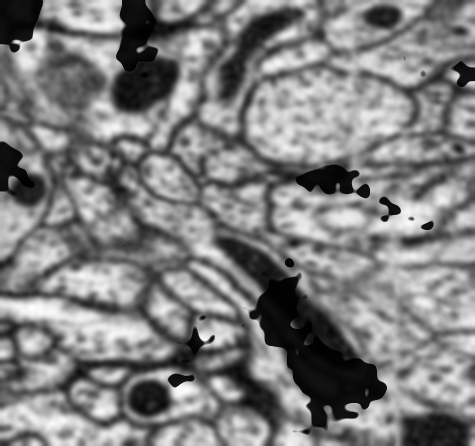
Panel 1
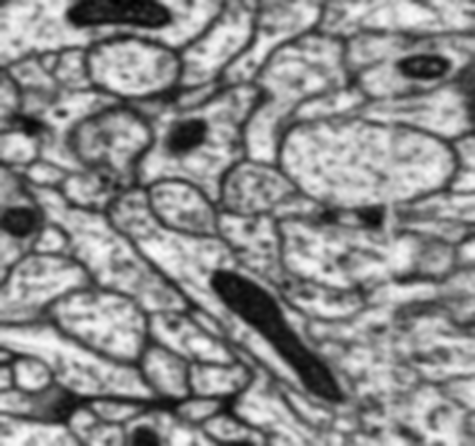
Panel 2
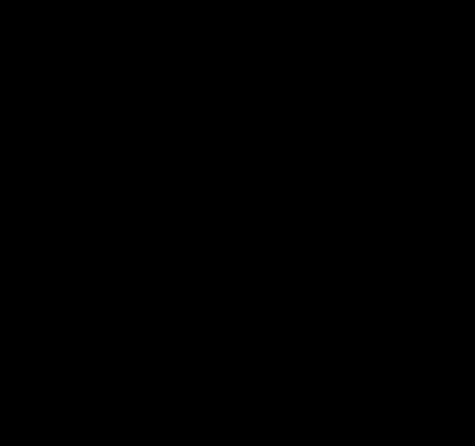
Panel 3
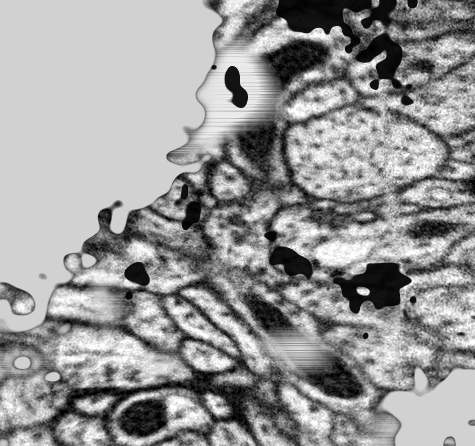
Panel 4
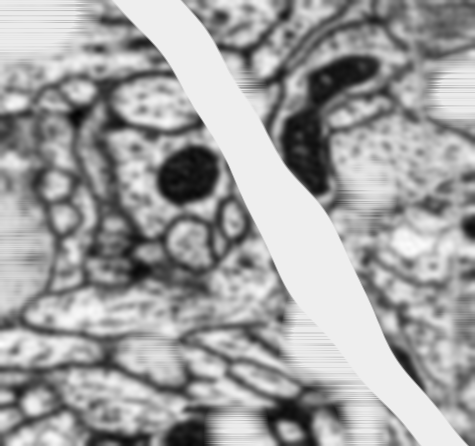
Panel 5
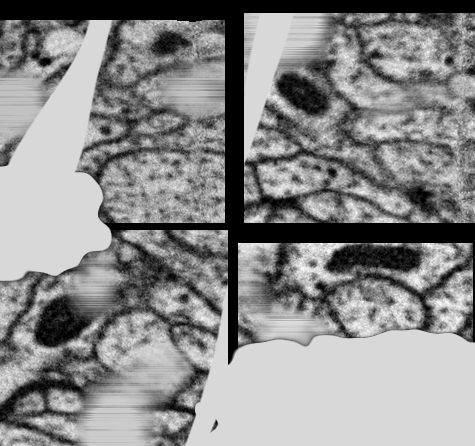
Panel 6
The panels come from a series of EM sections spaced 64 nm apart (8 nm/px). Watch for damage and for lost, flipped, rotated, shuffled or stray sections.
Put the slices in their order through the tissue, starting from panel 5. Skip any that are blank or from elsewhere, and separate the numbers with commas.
5, 4, 1, 2, 6

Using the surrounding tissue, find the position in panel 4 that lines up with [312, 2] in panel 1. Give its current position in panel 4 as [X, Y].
[335, 40]

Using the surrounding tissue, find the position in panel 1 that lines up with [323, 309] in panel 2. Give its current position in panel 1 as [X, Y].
[316, 262]

